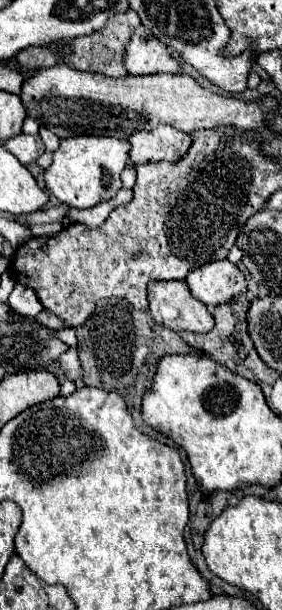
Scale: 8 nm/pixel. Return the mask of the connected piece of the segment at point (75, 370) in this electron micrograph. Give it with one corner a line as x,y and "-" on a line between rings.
70,347
68,351
64,351
64,353
60,355
60,363
64,365
64,369
66,369
66,373
68,373
66,377
68,377
70,381
74,381
74,379
80,377
82,369
80,369
80,359
78,359
74,347

